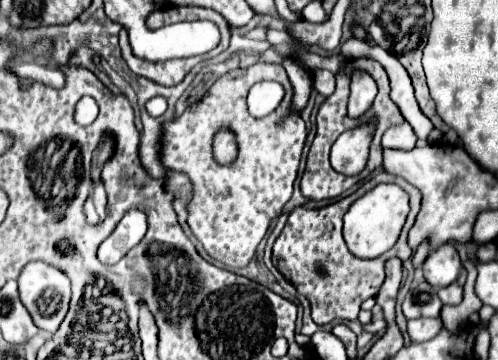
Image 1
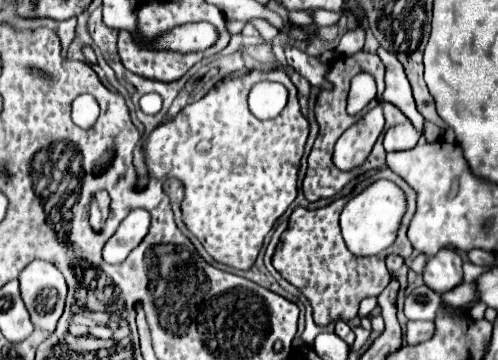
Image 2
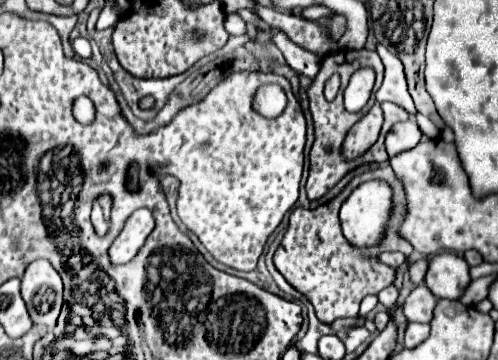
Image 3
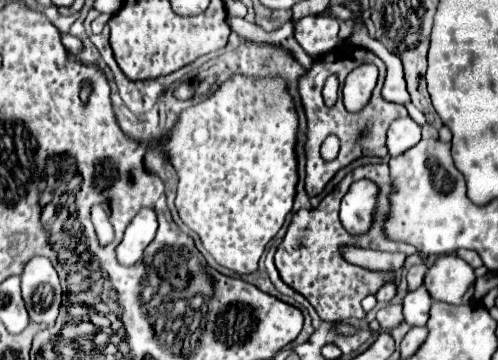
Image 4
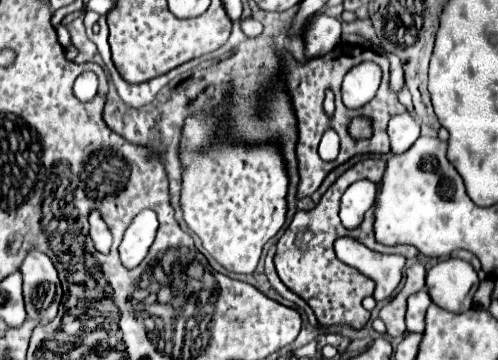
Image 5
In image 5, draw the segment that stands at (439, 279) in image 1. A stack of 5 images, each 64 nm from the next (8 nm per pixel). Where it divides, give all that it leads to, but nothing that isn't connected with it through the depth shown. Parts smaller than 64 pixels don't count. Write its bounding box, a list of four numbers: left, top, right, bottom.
[426,260,478,314]

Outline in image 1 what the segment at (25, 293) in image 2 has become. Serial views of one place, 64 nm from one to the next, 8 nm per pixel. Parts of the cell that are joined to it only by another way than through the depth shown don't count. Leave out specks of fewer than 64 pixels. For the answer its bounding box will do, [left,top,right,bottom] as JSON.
[18,262,70,330]

